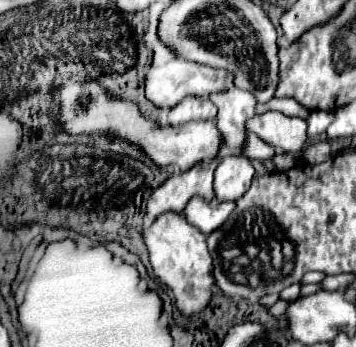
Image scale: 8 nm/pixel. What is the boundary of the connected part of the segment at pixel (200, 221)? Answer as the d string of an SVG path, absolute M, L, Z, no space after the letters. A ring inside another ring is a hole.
M193 199L189 207L185 209L185 217L191 225L195 225L203 235L211 235L215 229L219 229L229 215L235 211L235 201L203 201L203 199Z

